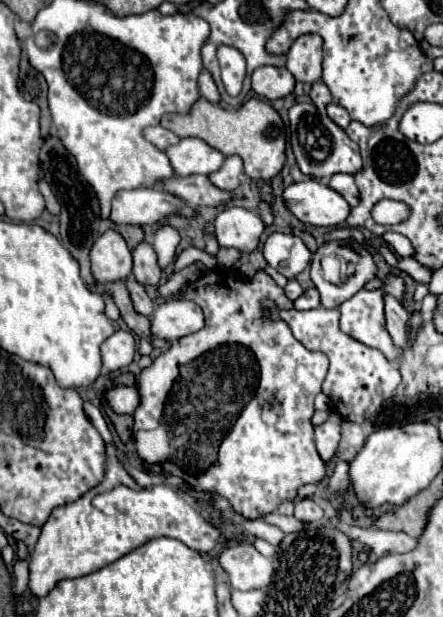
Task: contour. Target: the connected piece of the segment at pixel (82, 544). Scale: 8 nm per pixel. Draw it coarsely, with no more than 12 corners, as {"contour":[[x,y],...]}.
{"contour":[[105,446],[105,480],[55,508],[29,590],[91,574],[153,538],[211,552],[221,530],[171,486],[140,488]]}

